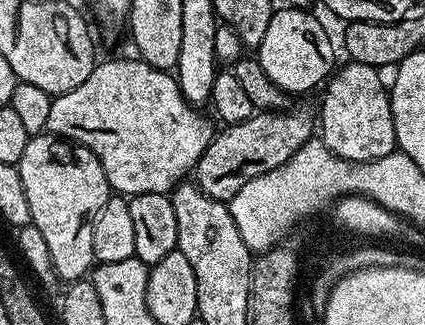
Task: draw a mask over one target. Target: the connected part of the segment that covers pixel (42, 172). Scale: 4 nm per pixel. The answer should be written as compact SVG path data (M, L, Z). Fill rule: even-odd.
M53 135L31 136L28 147L24 147L24 155L19 159L18 174L24 183L24 195L28 195L31 222L44 235L48 242L48 251L52 251L54 272L63 282L81 281L91 272L95 264L92 251L92 223L104 207L104 203L112 195L108 179L104 175L104 167L100 167L100 159L92 155L92 151L83 145L76 145L61 137Z

